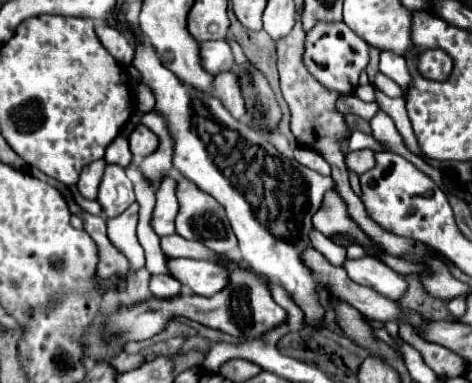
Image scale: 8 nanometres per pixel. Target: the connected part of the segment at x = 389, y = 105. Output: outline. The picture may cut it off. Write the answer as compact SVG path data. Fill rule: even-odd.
M377 90L377 104L379 104L379 108L381 108L383 112L387 112L387 114L393 118L395 128L397 128L399 134L403 136L405 148L407 148L409 152L413 152L415 156L419 156L419 158L427 158L427 156L421 152L421 148L419 148L419 144L417 144L417 138L415 138L415 134L413 134L413 128L411 128L411 122L409 122L409 118L407 118L407 110L405 110L405 100L403 100L403 98L389 98L389 96L385 96L385 94L381 94L381 92Z

